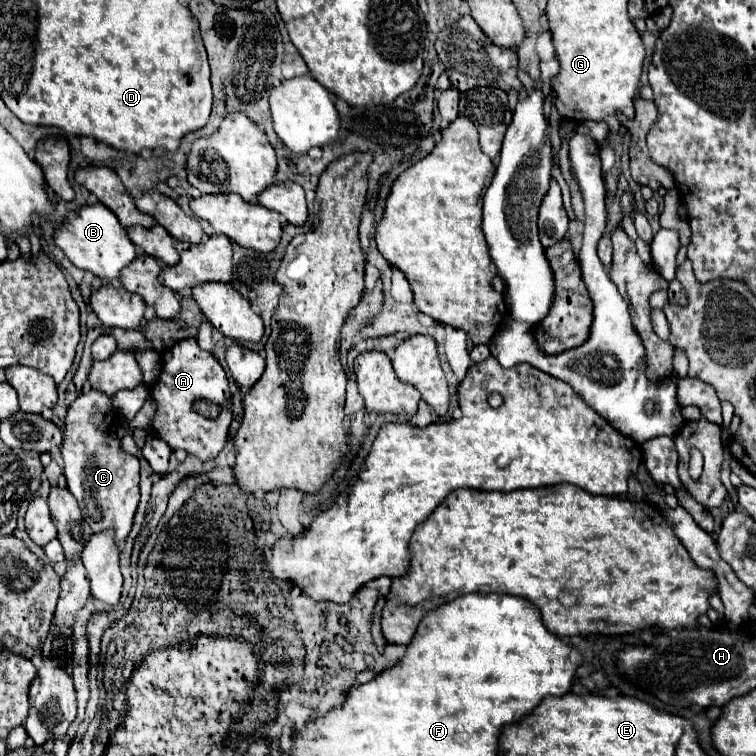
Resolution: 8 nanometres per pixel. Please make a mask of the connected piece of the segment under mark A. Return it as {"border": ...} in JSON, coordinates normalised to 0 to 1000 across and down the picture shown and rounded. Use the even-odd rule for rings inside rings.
{"border":[[[243,448],[228,462],[214,467],[214,491],[201,512],[201,528],[206,530],[206,549],[201,554],[201,570],[222,586],[228,597],[243,594],[249,602],[265,604],[267,610],[288,604],[302,581],[302,565],[307,560],[307,544],[302,536],[304,517],[302,501],[288,475],[265,462],[259,448]],[[275,528],[294,538],[286,554],[275,554],[257,541],[257,533]]]}

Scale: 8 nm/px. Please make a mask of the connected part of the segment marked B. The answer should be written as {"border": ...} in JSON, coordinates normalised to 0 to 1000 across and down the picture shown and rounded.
{"border":[[[135,269],[114,271],[106,279],[93,282],[85,292],[85,300],[71,308],[71,319],[103,356],[119,358],[135,372],[159,372],[161,356],[180,343],[180,327],[175,324],[167,303]]]}

